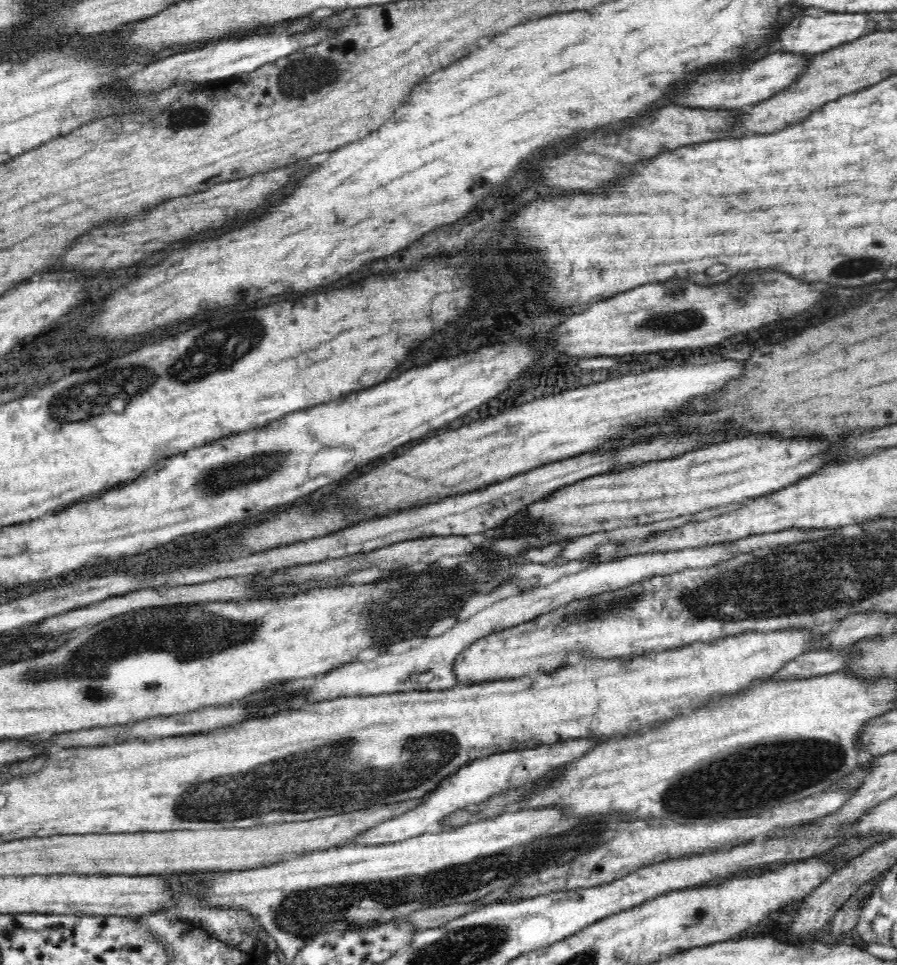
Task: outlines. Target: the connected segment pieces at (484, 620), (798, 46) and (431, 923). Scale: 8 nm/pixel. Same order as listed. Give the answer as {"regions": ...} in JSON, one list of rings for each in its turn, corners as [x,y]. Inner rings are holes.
{"regions":[[[[838,529],[834,530],[784,530],[778,534],[764,534],[764,536],[750,536],[742,538],[738,542],[722,544],[722,546],[704,546],[704,548],[692,548],[692,550],[678,550],[678,552],[658,552],[658,554],[636,554],[636,556],[626,556],[620,560],[612,562],[602,562],[602,564],[588,565],[578,573],[564,575],[560,579],[544,586],[535,587],[528,592],[520,592],[517,595],[510,596],[505,600],[500,600],[491,606],[484,607],[482,611],[470,617],[470,620],[458,621],[454,628],[450,628],[446,634],[438,638],[428,638],[424,640],[422,646],[412,648],[398,656],[392,656],[390,653],[375,654],[373,660],[366,662],[351,662],[340,667],[336,667],[323,675],[314,678],[314,682],[308,685],[304,692],[308,694],[310,700],[332,700],[343,696],[374,696],[374,694],[390,694],[390,692],[410,692],[410,690],[446,690],[458,684],[456,674],[452,669],[454,658],[458,652],[466,650],[468,644],[484,638],[486,634],[498,632],[528,620],[534,620],[540,614],[552,612],[554,608],[566,606],[572,600],[582,600],[592,594],[602,594],[606,590],[616,590],[622,586],[630,586],[634,582],[640,582],[644,578],[652,578],[656,574],[672,574],[672,572],[682,572],[686,568],[702,568],[702,566],[716,566],[722,560],[728,560],[728,556],[736,556],[742,552],[758,550],[758,548],[770,548],[770,546],[782,546],[782,544],[796,544],[802,540],[818,540],[826,538],[828,534],[836,534]],[[728,546],[734,546],[736,550],[730,552]]],[[[826,14],[820,18],[814,16],[804,16],[800,20],[792,20],[788,28],[784,28],[776,38],[780,44],[780,50],[786,52],[798,52],[798,54],[818,54],[826,52],[830,48],[838,47],[838,44],[844,42],[854,42],[862,38],[864,34],[870,34],[874,30],[876,22],[868,14]]],[[[476,901],[417,910],[407,914],[406,919],[408,923],[412,923],[414,927],[418,928],[418,931],[438,928],[438,926],[444,926],[444,924],[452,922],[454,918],[479,909],[479,907],[476,907]]]]}

